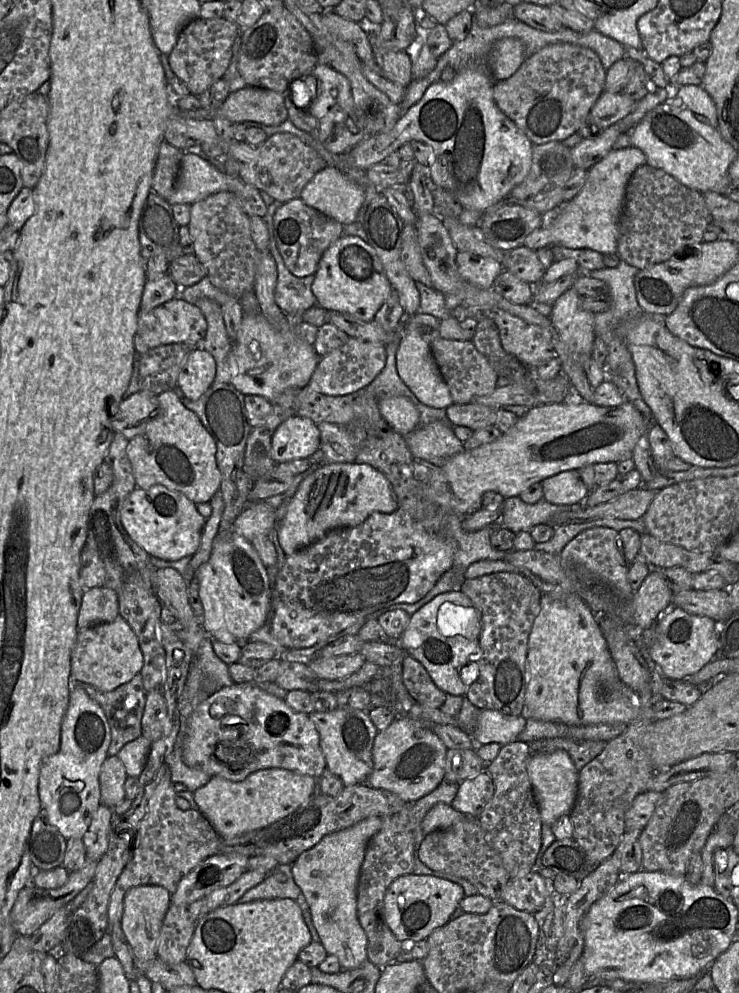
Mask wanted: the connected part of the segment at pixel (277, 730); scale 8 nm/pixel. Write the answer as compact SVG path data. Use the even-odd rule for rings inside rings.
M255 682L221 687L194 708L186 721L182 760L190 768L233 782L243 781L250 774L268 768L281 768L318 778L327 767L319 732L309 715L294 711L285 699L262 690ZM220 741L248 748L252 753L251 761L237 766L219 760L216 747Z

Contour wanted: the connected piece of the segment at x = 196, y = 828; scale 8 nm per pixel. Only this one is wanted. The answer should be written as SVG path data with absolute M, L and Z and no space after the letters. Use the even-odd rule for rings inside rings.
M167 771L151 797L145 817L139 824L132 857L119 876L110 896L108 920L110 926L121 923L124 898L133 887L156 885L173 894L180 881L206 858L219 851L220 837L210 822L196 810L181 810L175 803L177 796L171 774Z

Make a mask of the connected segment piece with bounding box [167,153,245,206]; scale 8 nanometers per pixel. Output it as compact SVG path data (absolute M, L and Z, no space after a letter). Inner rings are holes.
M184 153L174 191L167 202L170 206L193 205L218 192L238 192L244 185L239 176L228 175L199 156Z

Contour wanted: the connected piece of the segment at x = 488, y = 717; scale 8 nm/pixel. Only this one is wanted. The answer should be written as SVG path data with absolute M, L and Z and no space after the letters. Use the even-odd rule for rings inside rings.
M480 709L477 726L471 736L477 745L496 743L506 745L518 740L526 725L521 716L509 716L498 711Z

